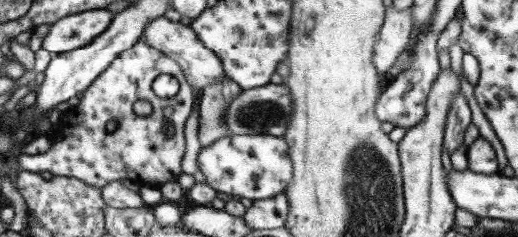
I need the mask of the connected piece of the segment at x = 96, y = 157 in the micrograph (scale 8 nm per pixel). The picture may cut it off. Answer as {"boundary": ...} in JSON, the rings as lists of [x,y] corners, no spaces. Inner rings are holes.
{"boundary":[[[145,40],[135,42],[127,51],[121,52],[103,73],[84,91],[81,99],[73,102],[72,108],[55,115],[50,127],[49,138],[51,149],[41,155],[21,155],[17,165],[25,172],[50,171],[55,176],[76,177],[87,185],[105,187],[112,181],[128,179],[139,185],[152,185],[160,188],[166,183],[178,181],[181,172],[181,161],[185,155],[185,123],[182,118],[190,113],[195,92],[186,80],[181,66],[162,51],[152,48]],[[159,75],[171,75],[179,80],[180,88],[175,97],[163,99],[157,97],[152,85]],[[139,99],[146,99],[152,104],[152,112],[148,116],[138,116],[133,112],[133,103]],[[173,106],[176,118],[167,120],[163,114],[165,107]],[[116,120],[118,124],[114,131],[109,132],[107,123]]]}

